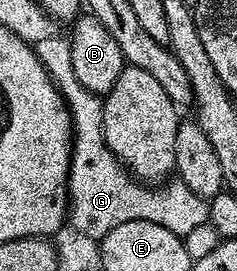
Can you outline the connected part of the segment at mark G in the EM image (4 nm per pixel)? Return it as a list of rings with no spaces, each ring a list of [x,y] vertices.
[[[64,34],[44,38],[35,44],[43,69],[51,77],[57,92],[65,98],[73,122],[73,162],[69,164],[68,226],[100,241],[115,225],[126,221],[155,221],[171,233],[187,236],[194,228],[209,222],[209,204],[200,199],[187,185],[179,181],[165,181],[160,185],[146,185],[134,179],[125,166],[115,158],[103,137],[103,99],[83,89],[75,68],[71,65],[71,45]]]

